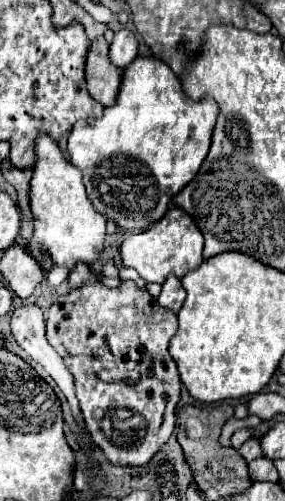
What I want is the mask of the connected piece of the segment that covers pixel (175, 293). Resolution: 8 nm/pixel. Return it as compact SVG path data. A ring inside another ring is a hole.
M169 276L163 284L163 290L161 290L161 296L157 298L157 302L159 302L159 306L173 310L173 314L177 314L185 302L185 290L181 286L181 280L175 276Z

